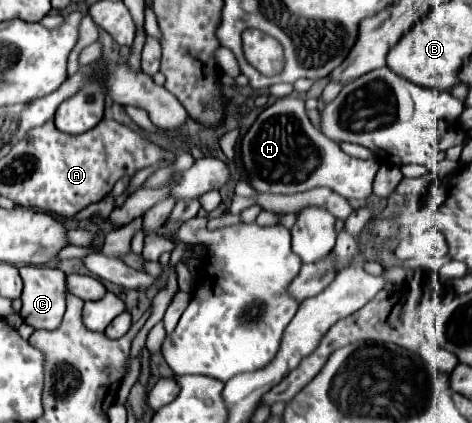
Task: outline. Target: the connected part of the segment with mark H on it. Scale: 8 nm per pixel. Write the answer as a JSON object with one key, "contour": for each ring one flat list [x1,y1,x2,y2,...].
{"contour":[[286,96,268,106,240,144,240,158,248,184,256,192,298,194,312,188,330,188,346,200,366,200,372,194,372,182,380,168,376,160,358,160,342,152,340,144,326,138,306,116,304,100]]}

